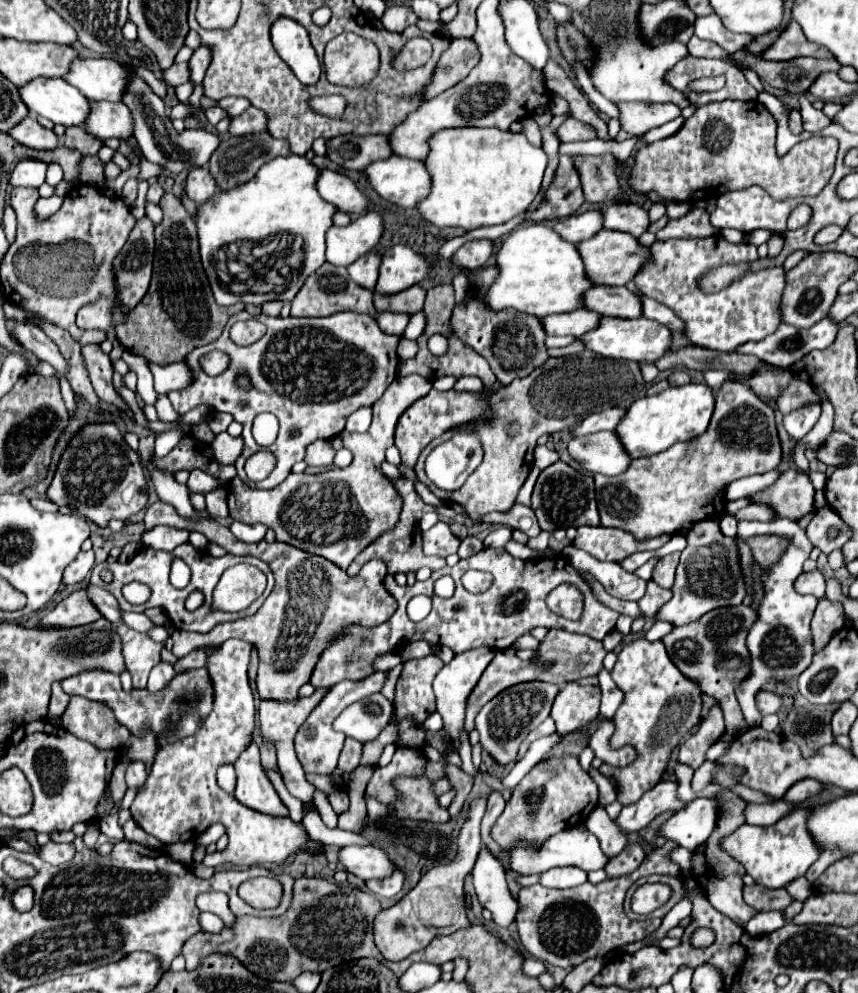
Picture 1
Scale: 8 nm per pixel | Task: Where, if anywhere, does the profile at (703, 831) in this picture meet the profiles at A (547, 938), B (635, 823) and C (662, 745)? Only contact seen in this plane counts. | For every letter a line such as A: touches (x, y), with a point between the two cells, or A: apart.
A: touches (674, 841)
B: touches (680, 809)
C: apart

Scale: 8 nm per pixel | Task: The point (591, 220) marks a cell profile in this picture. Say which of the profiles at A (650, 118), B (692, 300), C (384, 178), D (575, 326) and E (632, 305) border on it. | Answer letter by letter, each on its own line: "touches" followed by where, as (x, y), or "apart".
A: apart
B: apart
C: apart
D: apart
E: apart

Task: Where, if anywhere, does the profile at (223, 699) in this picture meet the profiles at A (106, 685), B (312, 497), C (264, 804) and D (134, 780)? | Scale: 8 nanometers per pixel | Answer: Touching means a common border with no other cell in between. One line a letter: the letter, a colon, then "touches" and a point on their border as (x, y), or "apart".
A: touches (206, 718)
B: apart
C: touches (256, 810)
D: touches (146, 782)

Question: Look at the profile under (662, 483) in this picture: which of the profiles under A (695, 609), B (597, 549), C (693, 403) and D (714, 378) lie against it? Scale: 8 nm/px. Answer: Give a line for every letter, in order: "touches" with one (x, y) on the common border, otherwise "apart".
A: touches (703, 520)
B: touches (632, 534)
C: touches (686, 440)
D: touches (731, 379)

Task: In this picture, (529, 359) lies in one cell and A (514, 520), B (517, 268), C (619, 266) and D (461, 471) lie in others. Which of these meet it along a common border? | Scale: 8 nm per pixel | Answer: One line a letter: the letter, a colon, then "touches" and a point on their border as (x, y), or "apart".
A: apart
B: touches (505, 307)
C: apart
D: apart

